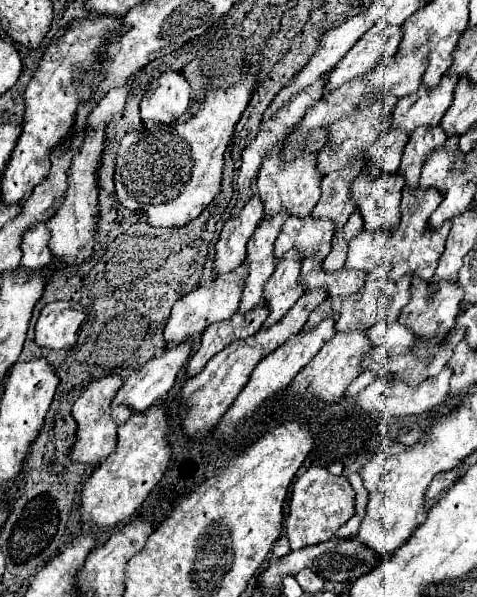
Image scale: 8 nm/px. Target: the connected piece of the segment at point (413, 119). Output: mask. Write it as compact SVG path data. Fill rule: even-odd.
M444 77L432 91L424 91L420 87L416 93L398 99L391 123L394 123L394 127L402 127L408 133L418 127L436 127L444 111L452 103L452 91L456 81L458 77Z

